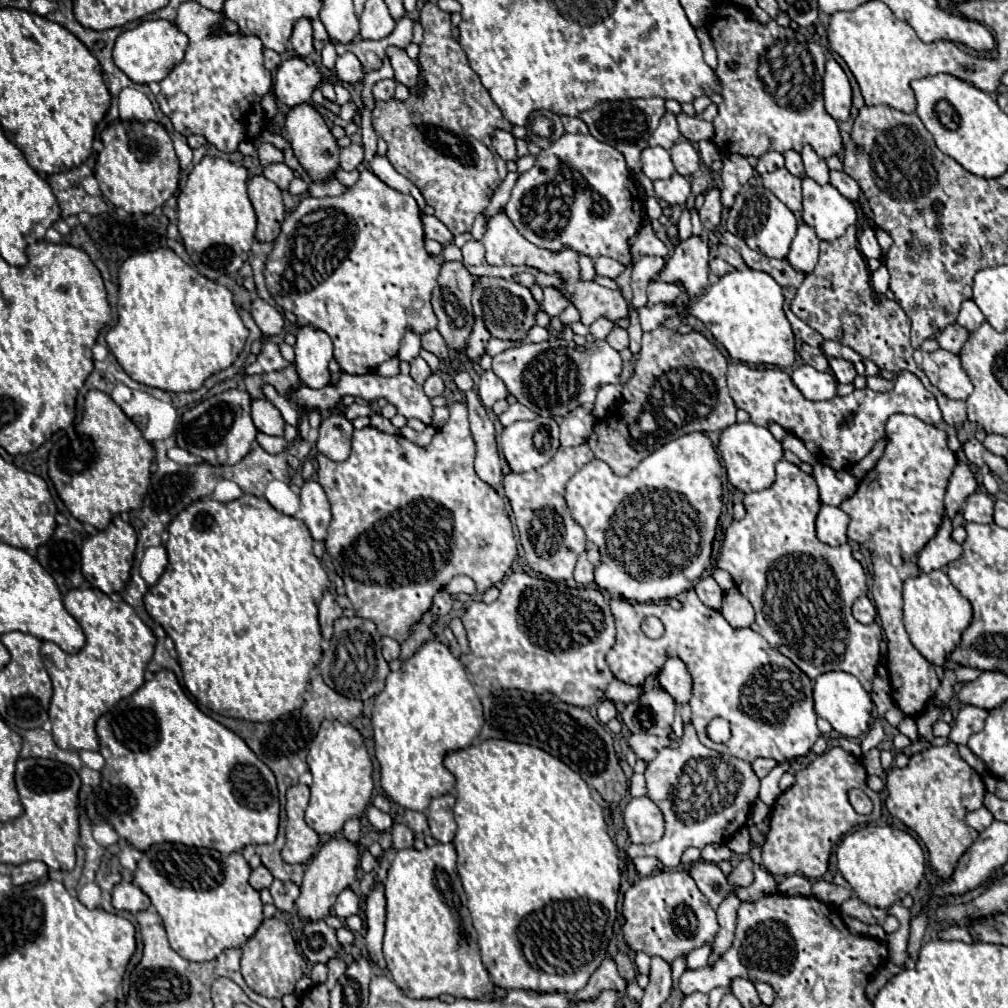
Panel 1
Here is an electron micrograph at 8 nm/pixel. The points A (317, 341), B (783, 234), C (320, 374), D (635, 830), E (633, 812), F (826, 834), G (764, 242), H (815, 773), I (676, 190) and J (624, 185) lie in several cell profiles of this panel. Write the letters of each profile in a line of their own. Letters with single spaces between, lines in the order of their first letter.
A C
B G
D E
F H
I
J

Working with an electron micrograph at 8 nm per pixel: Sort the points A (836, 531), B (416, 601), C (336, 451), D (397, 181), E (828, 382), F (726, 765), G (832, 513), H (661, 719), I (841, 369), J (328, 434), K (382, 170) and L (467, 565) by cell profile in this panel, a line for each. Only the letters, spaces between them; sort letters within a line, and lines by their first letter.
A G
B L
C J
D K
E
F
H
I

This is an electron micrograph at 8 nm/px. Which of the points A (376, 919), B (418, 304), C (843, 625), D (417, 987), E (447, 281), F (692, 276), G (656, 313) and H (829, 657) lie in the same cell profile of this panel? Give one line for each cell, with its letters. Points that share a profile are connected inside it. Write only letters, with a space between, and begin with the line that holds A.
A
B
C H
D
E
F
G

